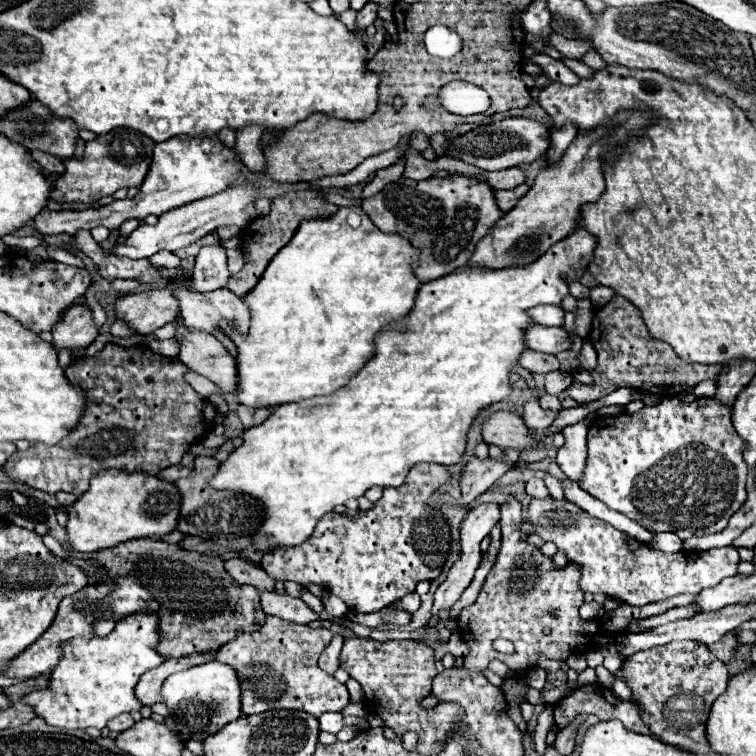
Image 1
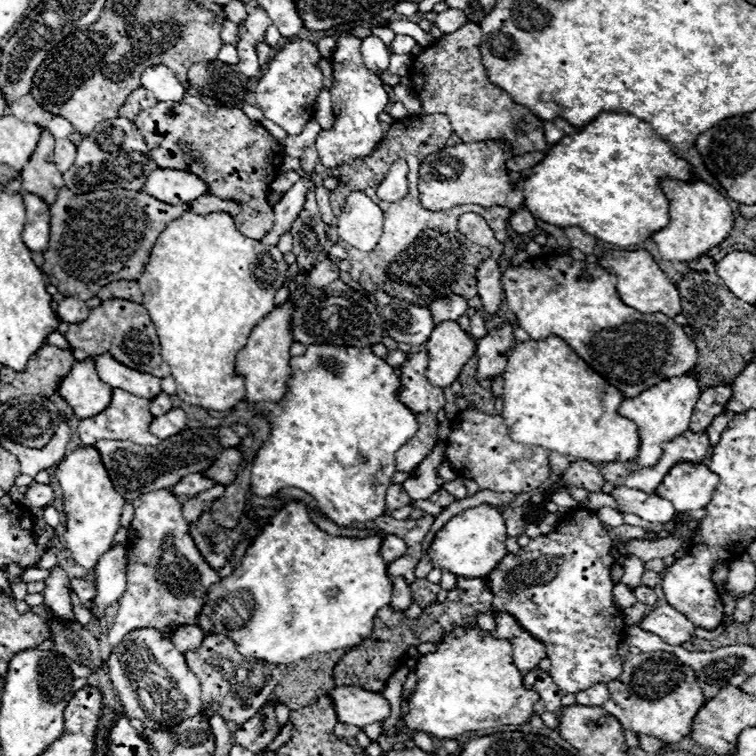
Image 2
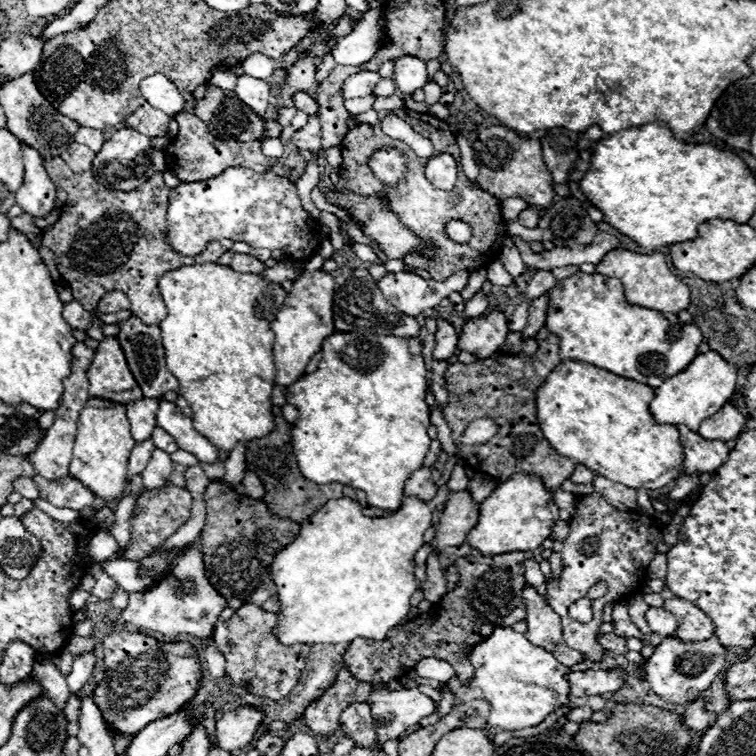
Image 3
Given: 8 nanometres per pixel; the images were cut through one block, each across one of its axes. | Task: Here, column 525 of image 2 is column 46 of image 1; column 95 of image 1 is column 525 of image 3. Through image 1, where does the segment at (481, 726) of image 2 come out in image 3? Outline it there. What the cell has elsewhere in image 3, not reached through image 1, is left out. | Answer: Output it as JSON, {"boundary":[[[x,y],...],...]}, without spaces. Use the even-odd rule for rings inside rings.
{"boundary":[[[510,626],[496,628],[484,642],[472,646],[468,660],[474,666],[474,676],[466,684],[460,684],[460,680],[452,676],[446,686],[454,694],[454,704],[486,700],[490,704],[488,726],[492,728],[530,728],[540,724],[556,708],[568,704],[568,682],[564,674],[568,674],[570,668],[562,666],[552,652],[534,646],[524,634],[514,632]]]}

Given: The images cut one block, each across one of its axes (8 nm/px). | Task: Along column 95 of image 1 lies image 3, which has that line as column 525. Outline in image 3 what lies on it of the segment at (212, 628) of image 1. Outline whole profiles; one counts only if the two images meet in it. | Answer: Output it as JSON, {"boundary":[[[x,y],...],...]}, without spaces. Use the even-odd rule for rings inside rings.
{"boundary":[[[472,550],[468,556],[456,560],[460,580],[456,588],[434,602],[428,612],[418,614],[408,624],[392,628],[386,640],[356,638],[344,654],[344,668],[356,678],[372,686],[388,684],[394,678],[402,678],[408,668],[414,668],[422,658],[446,660],[454,666],[458,678],[466,682],[474,676],[472,664],[466,660],[468,646],[486,640],[496,626],[512,626],[526,616],[526,604],[520,596],[526,586],[524,580],[524,552],[508,552],[500,556],[482,556]]]}

